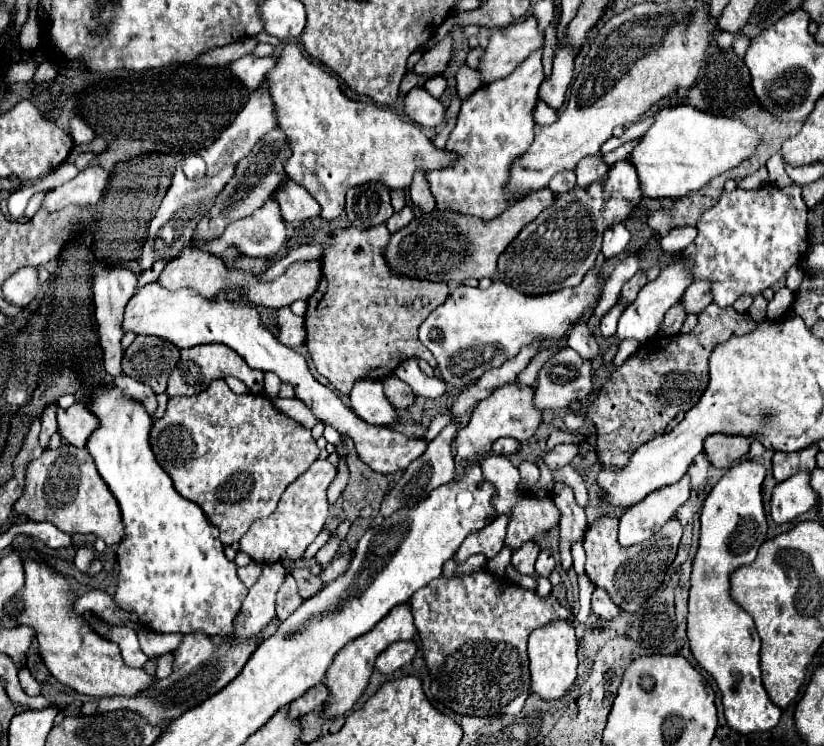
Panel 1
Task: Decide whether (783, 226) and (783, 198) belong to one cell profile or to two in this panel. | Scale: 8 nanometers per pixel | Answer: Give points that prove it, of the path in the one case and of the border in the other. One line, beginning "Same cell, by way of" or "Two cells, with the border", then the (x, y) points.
Same cell, by way of (779, 220)

